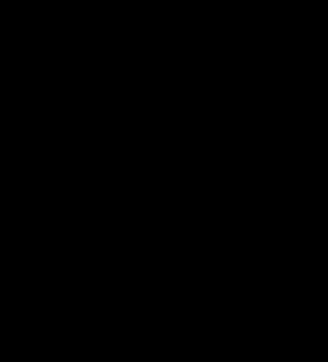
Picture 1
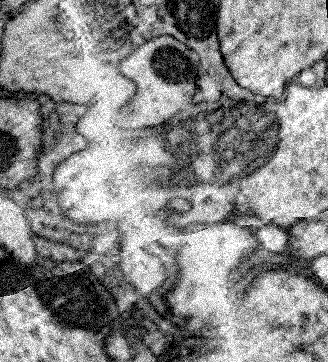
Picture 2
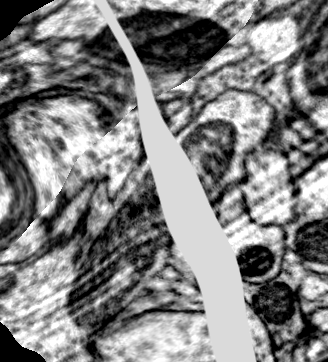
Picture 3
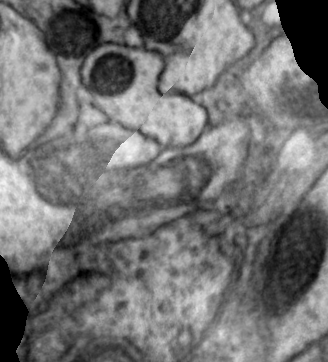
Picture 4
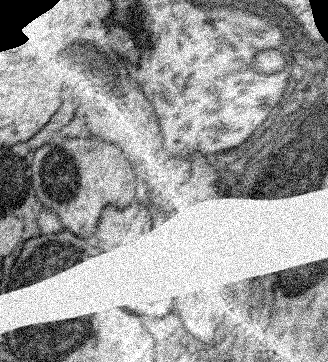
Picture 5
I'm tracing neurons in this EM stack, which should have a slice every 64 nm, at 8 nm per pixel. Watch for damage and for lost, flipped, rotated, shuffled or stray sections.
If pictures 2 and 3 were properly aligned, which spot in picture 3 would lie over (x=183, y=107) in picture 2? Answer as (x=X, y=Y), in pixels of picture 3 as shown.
(x=174, y=256)

